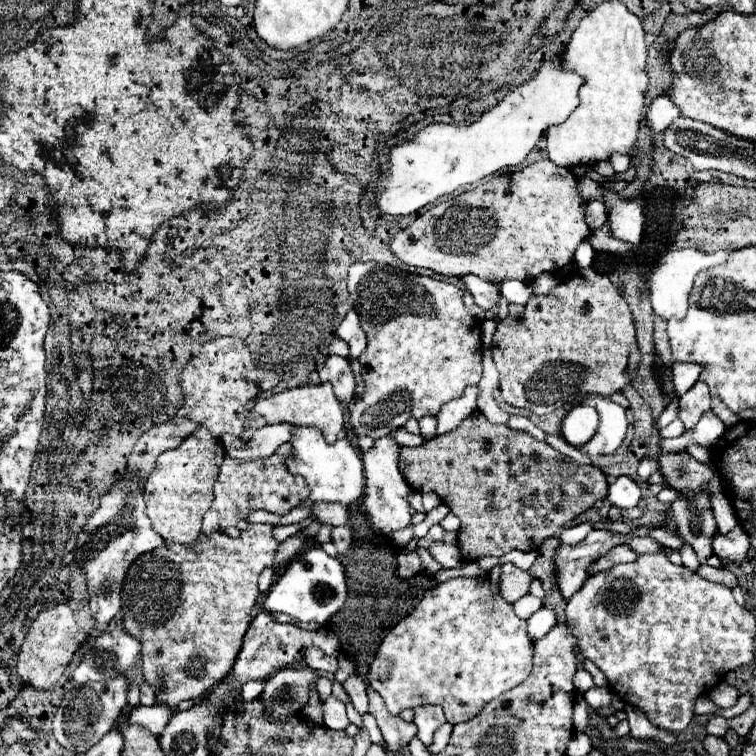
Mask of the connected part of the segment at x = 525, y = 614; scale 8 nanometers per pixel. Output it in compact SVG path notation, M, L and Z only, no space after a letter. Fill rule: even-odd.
M528 594L528 597L522 597L514 603L514 609L516 609L516 615L520 619L528 619L534 611L537 611L542 607L542 600L538 597L535 597L531 594Z

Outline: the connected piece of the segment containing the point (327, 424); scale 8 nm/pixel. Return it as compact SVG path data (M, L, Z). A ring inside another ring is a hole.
M320 383L320 385L304 385L296 389L288 389L282 393L276 393L268 399L258 399L254 403L254 409L262 413L266 423L292 423L292 425L302 425L302 427L316 427L322 431L324 439L328 443L334 443L344 429L344 411L332 391L332 385Z

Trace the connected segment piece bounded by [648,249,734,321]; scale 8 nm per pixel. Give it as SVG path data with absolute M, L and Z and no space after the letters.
M680 249L680 251L666 251L654 265L648 265L648 285L650 285L650 299L654 311L664 319L684 319L688 311L688 295L692 289L692 279L702 269L712 265L722 265L730 259L734 249L720 249L716 253L702 253L696 249Z

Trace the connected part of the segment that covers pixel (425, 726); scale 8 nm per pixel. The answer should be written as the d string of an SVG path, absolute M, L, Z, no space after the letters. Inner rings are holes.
M420 705L414 709L414 723L418 727L418 739L424 745L434 741L434 733L446 723L444 711L438 705Z

